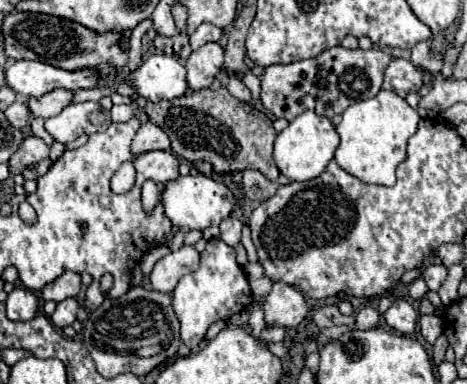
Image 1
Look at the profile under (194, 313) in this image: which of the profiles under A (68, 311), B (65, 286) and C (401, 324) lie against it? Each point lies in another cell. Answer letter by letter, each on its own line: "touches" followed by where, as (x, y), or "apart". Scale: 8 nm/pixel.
A: apart
B: apart
C: apart

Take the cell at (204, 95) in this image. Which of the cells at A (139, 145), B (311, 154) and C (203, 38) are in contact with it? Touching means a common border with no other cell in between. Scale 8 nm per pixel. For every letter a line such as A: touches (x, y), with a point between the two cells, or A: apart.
A: touches (163, 131)
B: touches (273, 156)
C: apart

